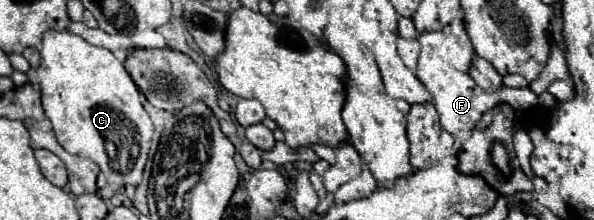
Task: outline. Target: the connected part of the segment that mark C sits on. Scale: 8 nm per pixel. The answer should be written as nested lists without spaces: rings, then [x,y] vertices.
[[[46,30],[46,34],[42,34],[40,54],[42,62],[36,68],[36,78],[42,92],[42,108],[46,118],[52,122],[58,144],[70,154],[94,160],[112,188],[140,184],[154,126],[140,102],[140,92],[126,72],[124,64],[116,60],[110,50],[88,44],[84,38],[68,30]]]

